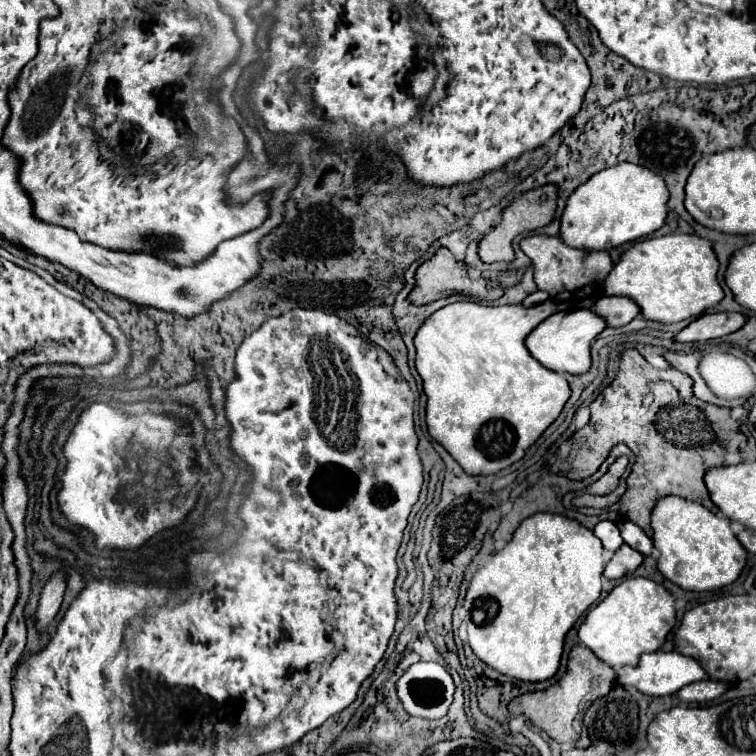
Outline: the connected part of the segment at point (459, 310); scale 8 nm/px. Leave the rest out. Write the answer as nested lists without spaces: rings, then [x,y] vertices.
[[[546,300],[532,308],[524,308],[520,304],[482,306],[476,302],[454,302],[436,310],[418,328],[414,338],[416,370],[424,382],[424,394],[428,396],[428,434],[462,466],[466,474],[496,474],[512,466],[562,412],[566,400],[570,398],[566,378],[536,362],[536,358],[532,358],[526,350],[524,340],[540,324],[540,320],[568,308],[572,308],[572,302],[556,300]]]

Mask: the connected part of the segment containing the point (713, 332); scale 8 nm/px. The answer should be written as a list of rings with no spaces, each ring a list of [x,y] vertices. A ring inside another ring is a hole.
[[[714,312],[702,314],[700,318],[692,320],[686,328],[682,328],[674,340],[676,342],[704,342],[710,338],[718,338],[738,330],[746,318],[738,312]]]

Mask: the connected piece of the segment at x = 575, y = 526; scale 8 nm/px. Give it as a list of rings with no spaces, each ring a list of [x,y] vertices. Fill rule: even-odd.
[[[538,512],[522,520],[512,540],[496,552],[472,578],[464,606],[468,608],[468,644],[474,654],[494,670],[528,682],[540,682],[556,674],[564,636],[574,622],[600,598],[600,578],[604,570],[602,542],[592,530],[572,518]]]

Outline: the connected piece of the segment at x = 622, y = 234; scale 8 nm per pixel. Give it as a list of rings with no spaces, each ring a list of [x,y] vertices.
[[[616,164],[578,186],[560,218],[560,240],[578,250],[610,250],[656,232],[668,214],[668,190],[660,176],[638,164]]]

